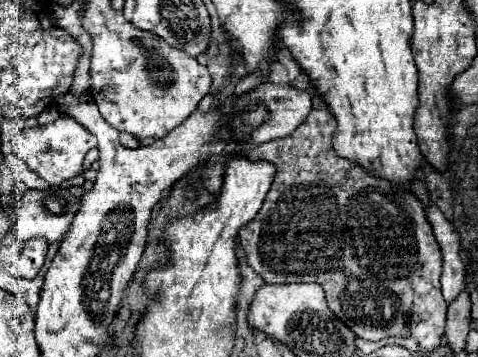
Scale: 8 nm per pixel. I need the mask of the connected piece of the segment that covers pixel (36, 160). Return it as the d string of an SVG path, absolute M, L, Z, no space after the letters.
M63 115L45 127L33 127L33 129L21 131L17 155L27 163L31 171L35 171L49 185L59 185L83 173L83 159L87 151L93 149L95 145L97 145L97 139L89 131L85 131L81 123L77 123L73 117Z

